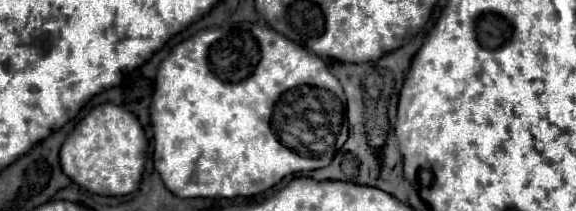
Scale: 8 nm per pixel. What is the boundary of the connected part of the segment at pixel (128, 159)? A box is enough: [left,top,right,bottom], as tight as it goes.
[61,103,147,195]

